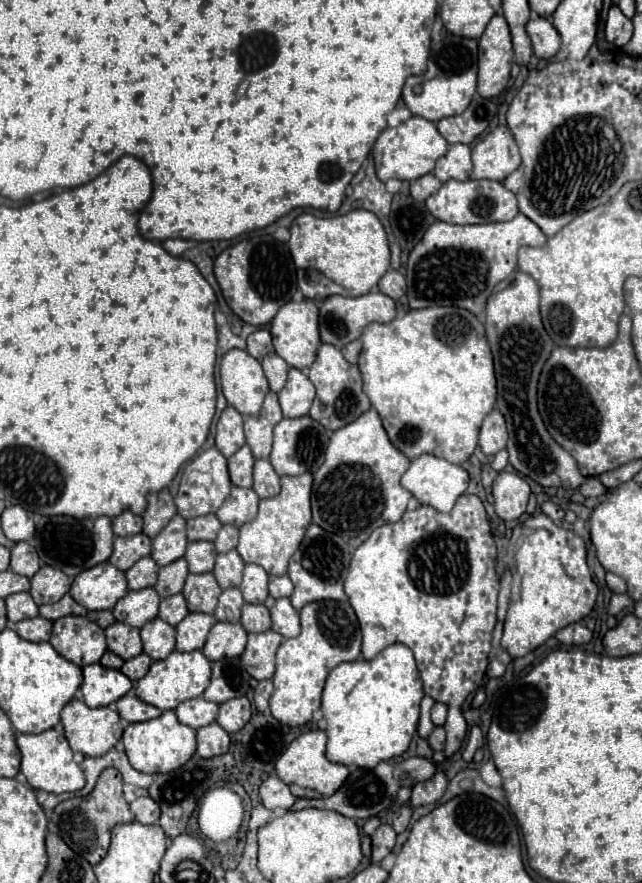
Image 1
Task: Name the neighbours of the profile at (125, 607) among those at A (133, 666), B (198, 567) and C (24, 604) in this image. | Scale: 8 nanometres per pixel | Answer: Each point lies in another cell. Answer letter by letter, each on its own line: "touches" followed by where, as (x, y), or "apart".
A: apart
B: apart
C: apart

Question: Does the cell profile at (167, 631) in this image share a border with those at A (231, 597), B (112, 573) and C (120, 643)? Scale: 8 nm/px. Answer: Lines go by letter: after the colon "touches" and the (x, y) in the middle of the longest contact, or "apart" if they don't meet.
A: apart
B: apart
C: touches (141, 640)

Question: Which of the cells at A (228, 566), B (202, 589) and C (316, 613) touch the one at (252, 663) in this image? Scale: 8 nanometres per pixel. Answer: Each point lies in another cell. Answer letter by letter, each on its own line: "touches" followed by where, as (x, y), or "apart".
A: apart
B: apart
C: touches (275, 658)

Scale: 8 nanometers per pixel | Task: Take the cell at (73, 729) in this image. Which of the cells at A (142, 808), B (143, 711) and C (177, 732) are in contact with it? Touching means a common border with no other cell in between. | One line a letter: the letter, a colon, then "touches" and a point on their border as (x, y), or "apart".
A: apart
B: touches (119, 714)
C: touches (122, 733)

